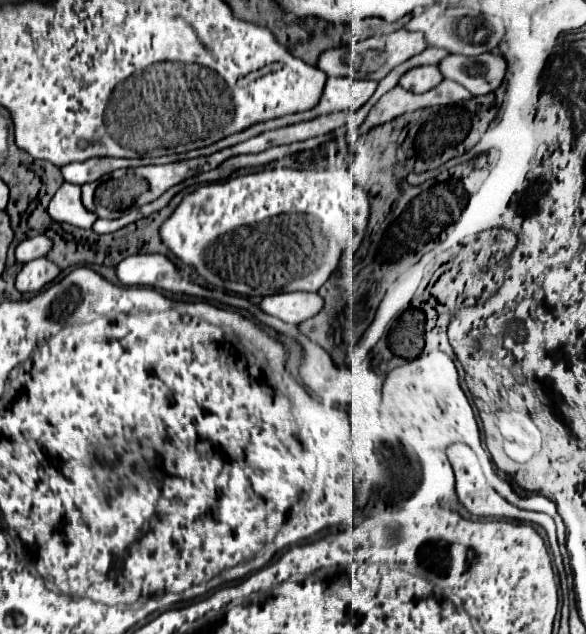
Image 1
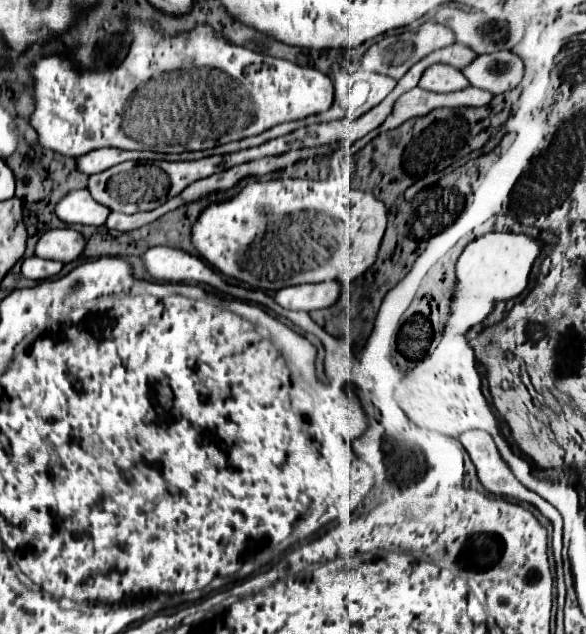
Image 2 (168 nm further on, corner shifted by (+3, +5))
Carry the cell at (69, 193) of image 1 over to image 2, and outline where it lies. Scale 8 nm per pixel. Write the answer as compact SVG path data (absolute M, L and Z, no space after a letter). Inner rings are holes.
M71 190L55 204L55 214L67 224L101 226L105 224L109 210L97 204L87 190Z

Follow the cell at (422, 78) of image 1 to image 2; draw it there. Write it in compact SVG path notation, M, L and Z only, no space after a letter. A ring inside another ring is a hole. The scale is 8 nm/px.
M433 64L423 72L417 86L431 92L455 92L467 88L469 82L463 78L463 74L457 68L447 64Z

